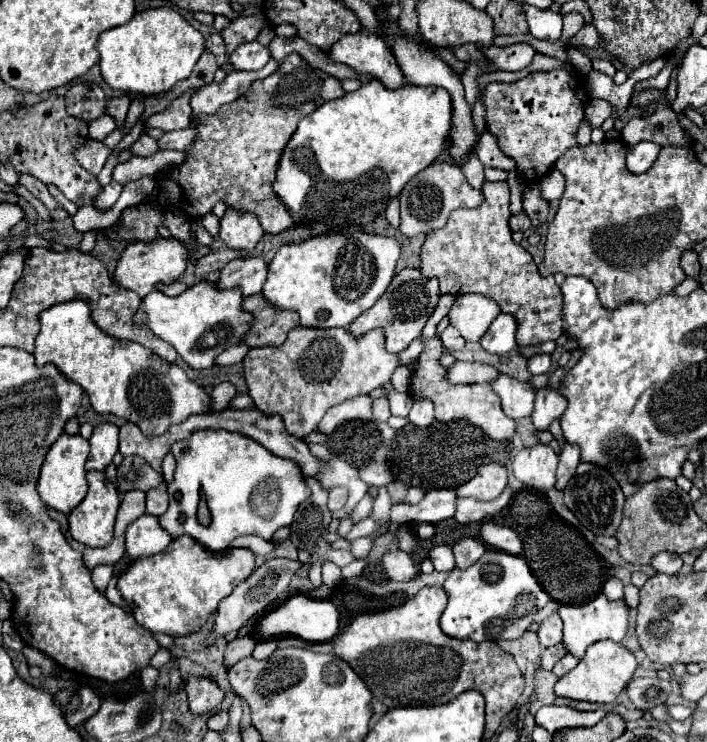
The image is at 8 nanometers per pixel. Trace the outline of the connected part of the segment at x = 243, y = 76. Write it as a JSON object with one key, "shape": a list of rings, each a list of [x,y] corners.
{"shape":[[[271,59],[265,65],[265,69],[261,69],[261,71],[231,71],[221,83],[209,83],[209,85],[197,89],[191,95],[193,115],[215,113],[221,105],[239,99],[251,87],[253,81],[269,77],[277,67],[279,67],[279,63],[275,59]]]}

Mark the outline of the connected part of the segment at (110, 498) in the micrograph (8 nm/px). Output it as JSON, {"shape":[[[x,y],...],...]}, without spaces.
{"shape":[[[89,471],[87,481],[89,481],[87,497],[69,515],[69,533],[75,541],[85,543],[87,547],[105,547],[113,539],[113,523],[119,509],[119,493],[103,471]]]}

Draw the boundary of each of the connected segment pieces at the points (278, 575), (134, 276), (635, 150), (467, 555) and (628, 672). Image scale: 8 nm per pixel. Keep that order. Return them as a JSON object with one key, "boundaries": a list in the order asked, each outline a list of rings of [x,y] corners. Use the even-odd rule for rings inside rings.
{"boundaries":[[[[269,559],[261,567],[257,567],[249,575],[249,579],[239,583],[239,587],[225,601],[219,603],[215,611],[215,623],[211,627],[211,633],[205,639],[205,647],[213,645],[219,637],[227,637],[233,631],[239,631],[245,625],[245,621],[249,621],[253,615],[263,613],[269,605],[273,605],[279,599],[279,595],[287,591],[289,581],[295,575],[295,569],[299,569],[299,561],[289,561],[289,559]]],[[[157,237],[153,243],[133,243],[131,247],[127,247],[121,253],[121,259],[117,261],[113,281],[119,287],[135,291],[139,297],[145,297],[159,283],[165,283],[165,285],[175,283],[179,275],[185,271],[185,267],[187,267],[187,255],[181,241]]],[[[641,141],[627,147],[627,169],[631,173],[645,173],[651,169],[651,163],[659,155],[659,145],[651,141]]],[[[461,539],[457,545],[453,545],[453,553],[455,553],[455,567],[465,569],[477,563],[477,559],[485,553],[485,547],[477,539]]],[[[599,641],[587,649],[587,653],[579,659],[575,669],[559,677],[559,681],[555,683],[555,695],[575,701],[589,701],[589,703],[613,703],[615,697],[633,679],[635,669],[637,669],[637,661],[629,649],[625,649],[621,643]]]]}

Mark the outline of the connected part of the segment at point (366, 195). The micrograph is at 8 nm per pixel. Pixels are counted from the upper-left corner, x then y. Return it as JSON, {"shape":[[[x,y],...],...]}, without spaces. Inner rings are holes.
{"shape":[[[367,81],[357,91],[323,103],[309,113],[309,117],[299,121],[277,163],[273,191],[279,195],[295,223],[309,227],[311,237],[341,233],[353,225],[371,225],[375,217],[385,215],[387,201],[395,199],[413,175],[429,167],[439,157],[449,131],[451,99],[445,89],[405,85],[389,91],[379,81]]]}

